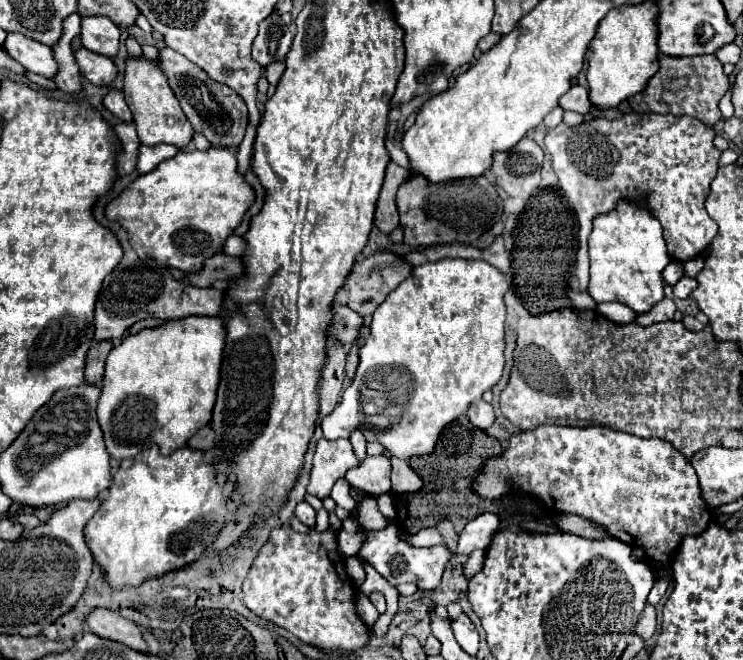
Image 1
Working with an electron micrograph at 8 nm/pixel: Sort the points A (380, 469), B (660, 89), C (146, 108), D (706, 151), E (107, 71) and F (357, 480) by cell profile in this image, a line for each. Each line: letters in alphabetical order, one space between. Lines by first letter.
A F
B
C
D
E

